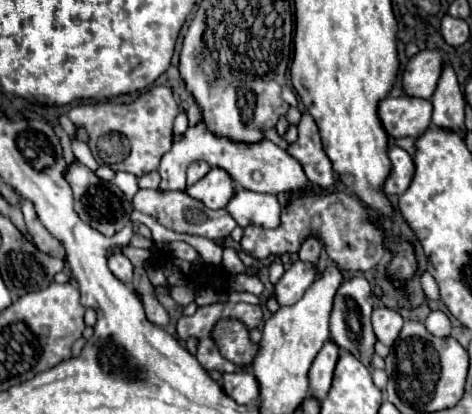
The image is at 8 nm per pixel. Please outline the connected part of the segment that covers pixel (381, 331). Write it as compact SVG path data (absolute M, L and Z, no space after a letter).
M376 308L372 312L372 324L374 324L374 334L378 336L378 340L386 346L392 346L402 330L404 318L396 310Z

